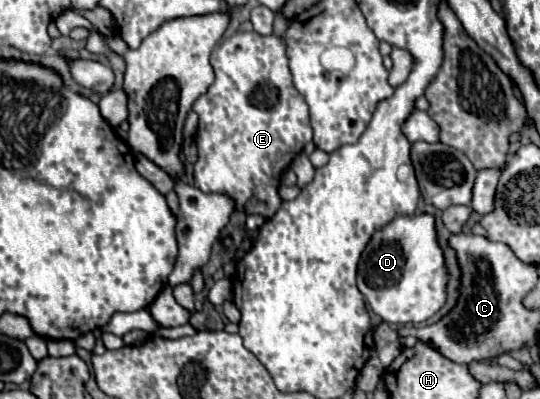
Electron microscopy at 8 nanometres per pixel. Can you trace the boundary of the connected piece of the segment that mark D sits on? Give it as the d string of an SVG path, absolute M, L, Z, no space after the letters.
M398 215L378 229L358 263L358 289L372 311L390 325L424 323L446 303L448 267L438 243L434 215Z

